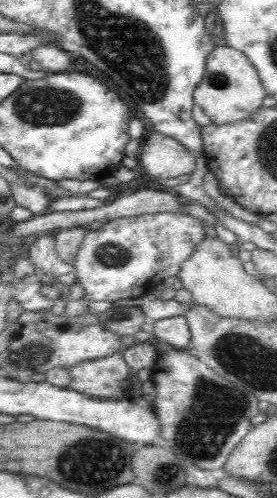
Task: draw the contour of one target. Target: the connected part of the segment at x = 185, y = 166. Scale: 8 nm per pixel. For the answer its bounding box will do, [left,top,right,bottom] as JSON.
[137,132,195,180]

